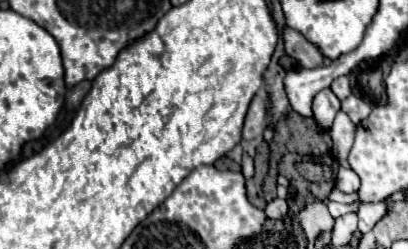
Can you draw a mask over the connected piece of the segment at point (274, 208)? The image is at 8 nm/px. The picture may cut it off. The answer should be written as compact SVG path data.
M276 198L267 203L264 212L267 218L281 219L285 217L288 212L288 204L286 200Z

